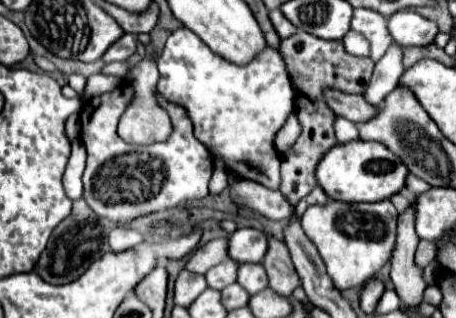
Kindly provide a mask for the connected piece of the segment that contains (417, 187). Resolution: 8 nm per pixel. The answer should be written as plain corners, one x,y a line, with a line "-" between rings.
409,176
409,178
407,178
405,192
411,194
411,196
417,196
417,194
421,194
421,192
427,192
429,188
431,188
431,186
429,186
425,180
421,180
421,178
417,178
417,176

